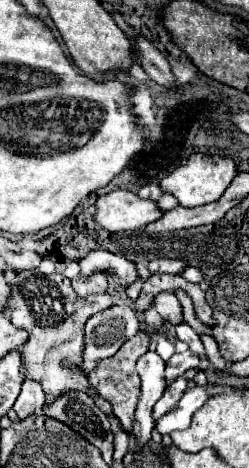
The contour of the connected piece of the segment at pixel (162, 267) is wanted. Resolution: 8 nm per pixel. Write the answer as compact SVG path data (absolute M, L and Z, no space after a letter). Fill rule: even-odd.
M154 258L148 264L150 274L180 274L188 264L184 260L170 260L170 258Z

